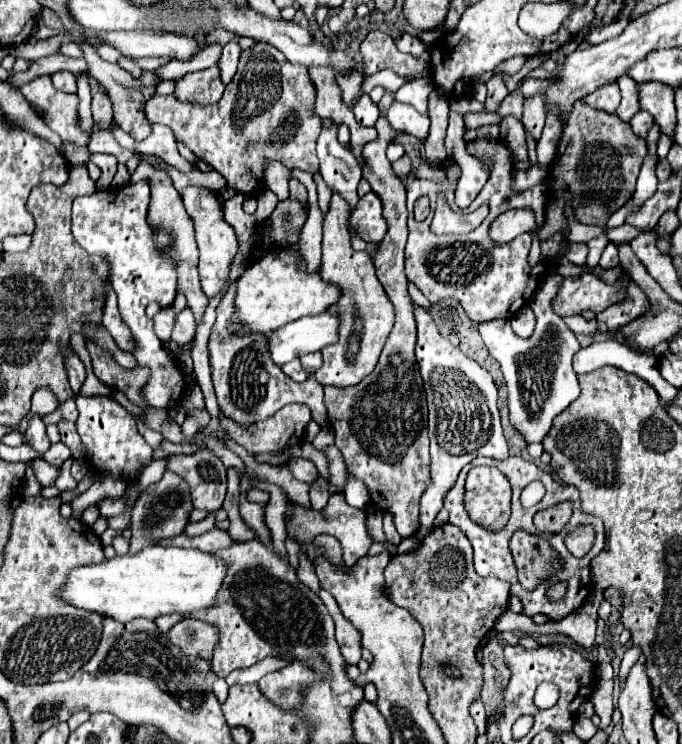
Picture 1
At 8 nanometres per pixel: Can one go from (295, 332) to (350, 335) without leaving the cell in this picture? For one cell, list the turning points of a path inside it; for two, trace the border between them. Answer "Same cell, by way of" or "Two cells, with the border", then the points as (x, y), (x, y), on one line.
Two cells, with the border (322, 352), (322, 349), (335, 345), (339, 341), (339, 332), (341, 331), (340, 314), (336, 312), (331, 312), (329, 310)

